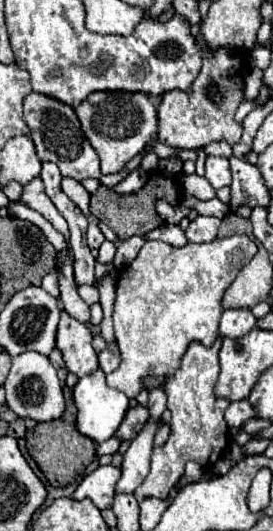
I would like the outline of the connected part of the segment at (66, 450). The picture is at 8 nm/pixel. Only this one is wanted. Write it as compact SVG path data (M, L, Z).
M68 391L64 415L60 419L48 421L48 423L38 423L32 429L30 455L38 463L40 471L44 473L44 477L48 479L48 483L52 487L66 487L66 485L74 483L76 477L94 461L96 445L92 439L88 439L86 435L82 435L76 429L76 407L74 407L74 401L70 399L70 391Z

